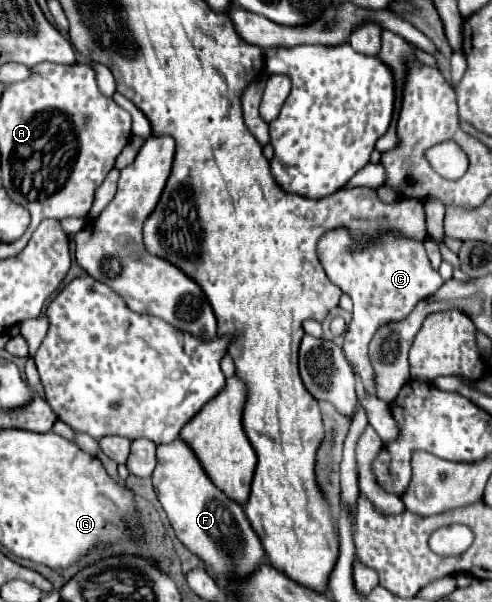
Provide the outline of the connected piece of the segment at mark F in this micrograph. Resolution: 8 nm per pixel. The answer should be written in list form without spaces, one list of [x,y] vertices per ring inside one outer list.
[[[178,437],[168,445],[158,445],[158,465],[152,473],[152,481],[176,537],[216,573],[218,581],[224,583],[228,577],[248,577],[248,573],[264,563],[266,553],[252,531],[242,505],[212,485],[198,457],[184,439]]]

